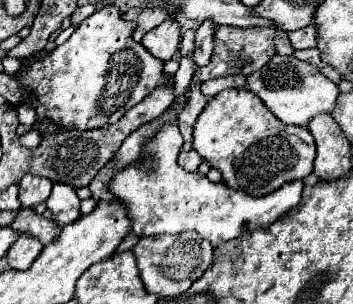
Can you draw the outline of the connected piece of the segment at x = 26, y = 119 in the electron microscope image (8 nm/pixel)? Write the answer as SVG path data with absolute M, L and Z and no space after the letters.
M26 103L20 105L22 106L16 108L20 124L33 124L36 120L36 111L33 106Z

